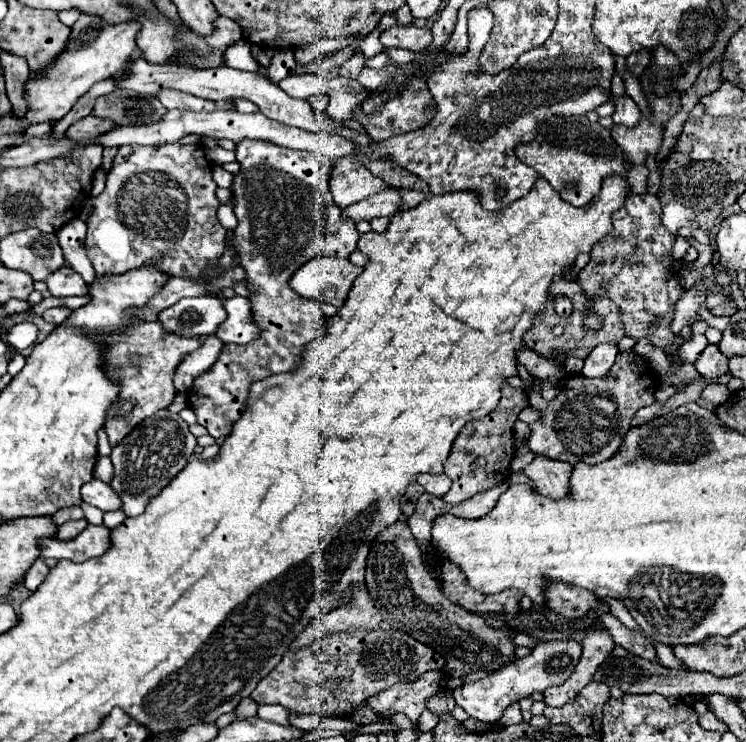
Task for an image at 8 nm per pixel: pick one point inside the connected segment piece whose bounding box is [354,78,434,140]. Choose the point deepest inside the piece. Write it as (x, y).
(406, 112)

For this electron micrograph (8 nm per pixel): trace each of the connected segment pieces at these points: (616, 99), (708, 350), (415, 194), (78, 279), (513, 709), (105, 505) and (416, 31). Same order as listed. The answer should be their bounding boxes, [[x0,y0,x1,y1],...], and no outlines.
[[610,94,640,126],[696,344,728,378],[400,190,426,208],[46,266,88,296],[498,702,522,726],[82,478,120,512],[380,26,432,52]]

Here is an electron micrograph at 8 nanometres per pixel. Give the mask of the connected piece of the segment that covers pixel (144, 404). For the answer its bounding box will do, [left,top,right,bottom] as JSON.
[104,322,202,446]

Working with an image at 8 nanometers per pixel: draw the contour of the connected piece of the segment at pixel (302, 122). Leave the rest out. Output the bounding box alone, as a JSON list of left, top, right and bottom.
[116,58,374,148]

